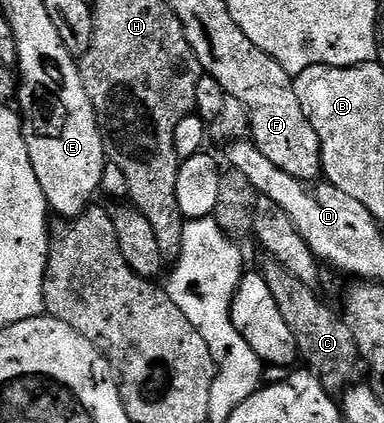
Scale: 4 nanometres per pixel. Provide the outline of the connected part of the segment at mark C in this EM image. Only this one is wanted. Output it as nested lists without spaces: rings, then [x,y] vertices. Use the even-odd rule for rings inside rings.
[[[265,259],[263,263],[258,271],[268,284],[270,294],[274,294],[274,302],[278,302],[278,310],[282,310],[282,319],[290,326],[290,334],[294,334],[299,359],[308,363],[305,364],[307,371],[318,377],[324,389],[333,394],[343,394],[361,383],[366,376],[366,365],[360,359],[354,334],[350,334],[350,326],[346,326],[343,315],[339,311],[331,312],[316,297],[317,289],[313,285],[298,282],[272,260]]]

